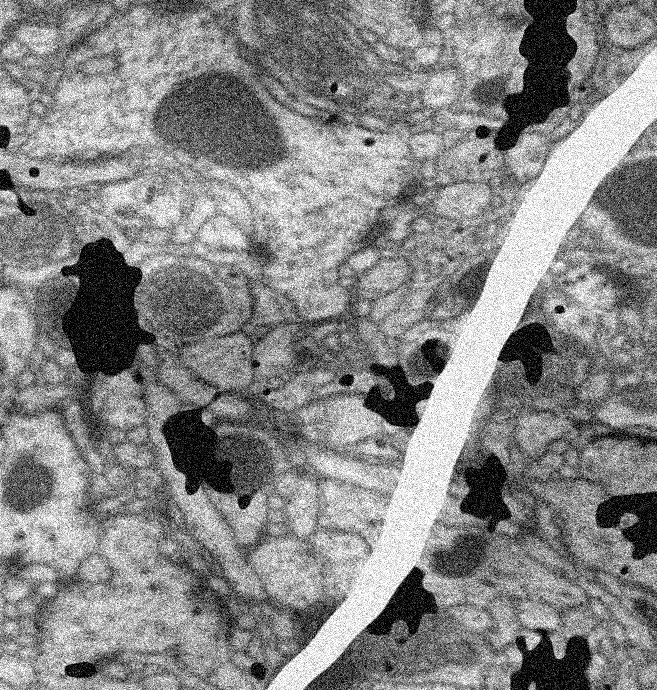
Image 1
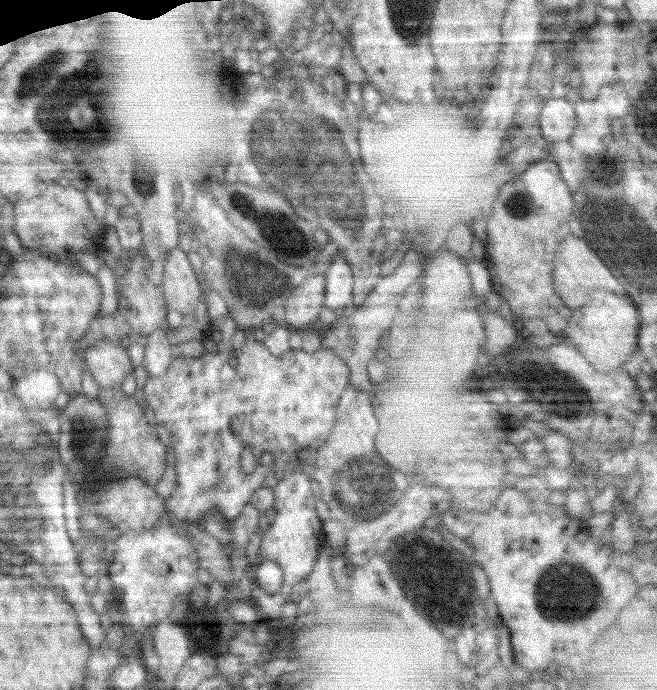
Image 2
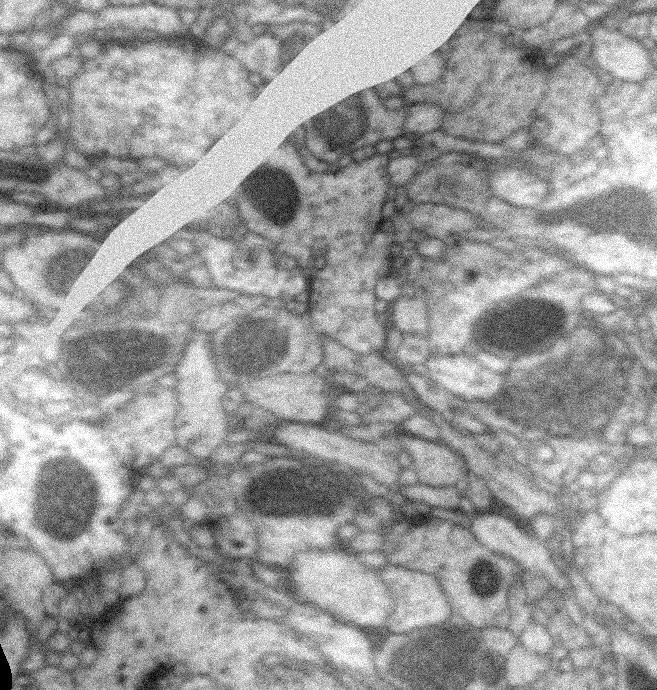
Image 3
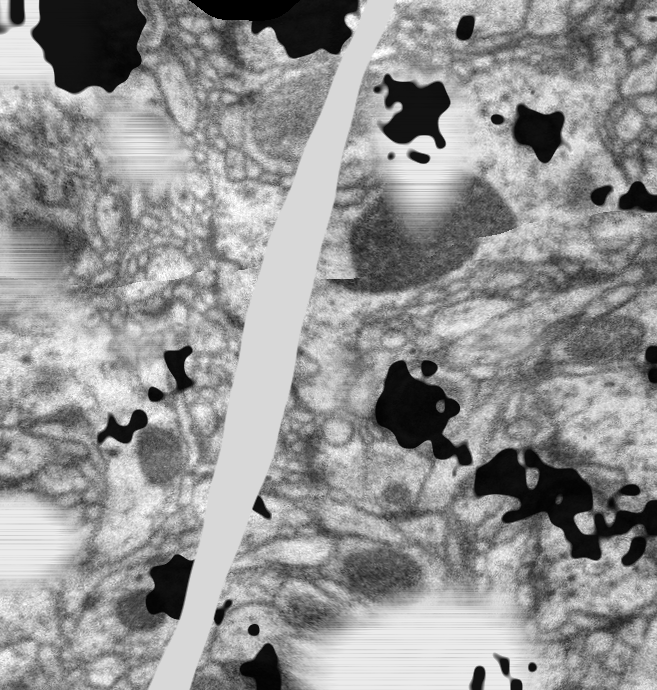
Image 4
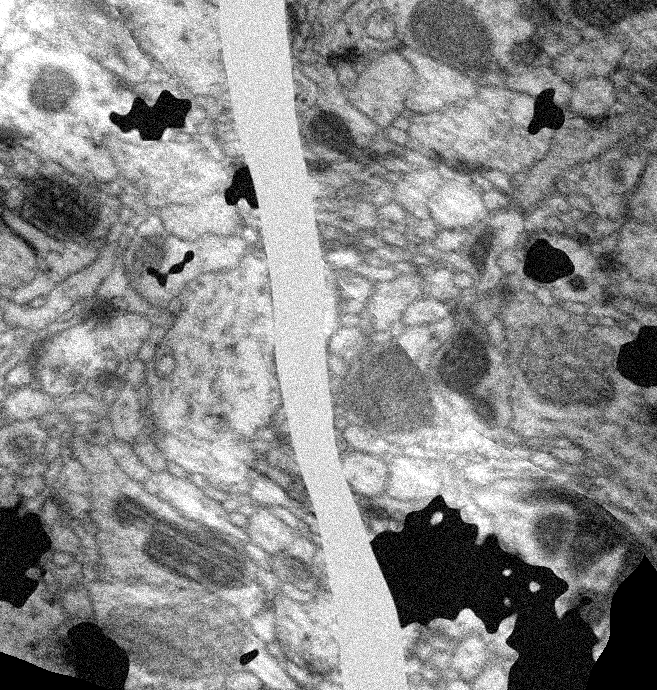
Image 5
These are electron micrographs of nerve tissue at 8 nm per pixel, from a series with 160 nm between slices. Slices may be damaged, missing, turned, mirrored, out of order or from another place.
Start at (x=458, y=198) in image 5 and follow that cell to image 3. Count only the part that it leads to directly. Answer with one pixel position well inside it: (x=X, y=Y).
(x=437, y=465)

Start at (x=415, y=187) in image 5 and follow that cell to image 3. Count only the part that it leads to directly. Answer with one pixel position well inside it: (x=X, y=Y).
(x=318, y=441)

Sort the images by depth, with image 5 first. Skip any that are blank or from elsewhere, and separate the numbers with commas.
5, 2, 3, 1, 4

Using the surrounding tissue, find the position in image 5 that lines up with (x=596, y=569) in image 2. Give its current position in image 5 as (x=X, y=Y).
(x=74, y=54)

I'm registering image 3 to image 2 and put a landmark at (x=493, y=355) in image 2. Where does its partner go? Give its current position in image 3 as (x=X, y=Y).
(x=352, y=480)

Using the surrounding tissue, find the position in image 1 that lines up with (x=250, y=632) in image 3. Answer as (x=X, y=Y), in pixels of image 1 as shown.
(x=230, y=630)

